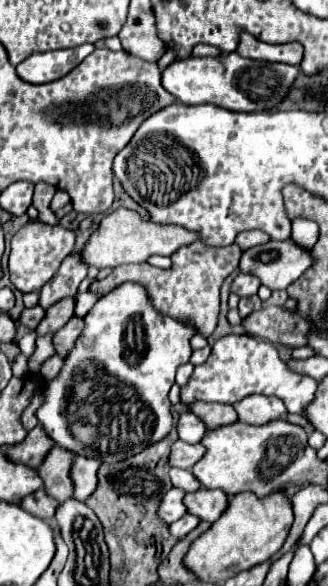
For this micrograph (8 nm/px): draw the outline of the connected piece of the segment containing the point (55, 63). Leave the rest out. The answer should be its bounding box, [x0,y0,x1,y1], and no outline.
[17,45,93,83]

